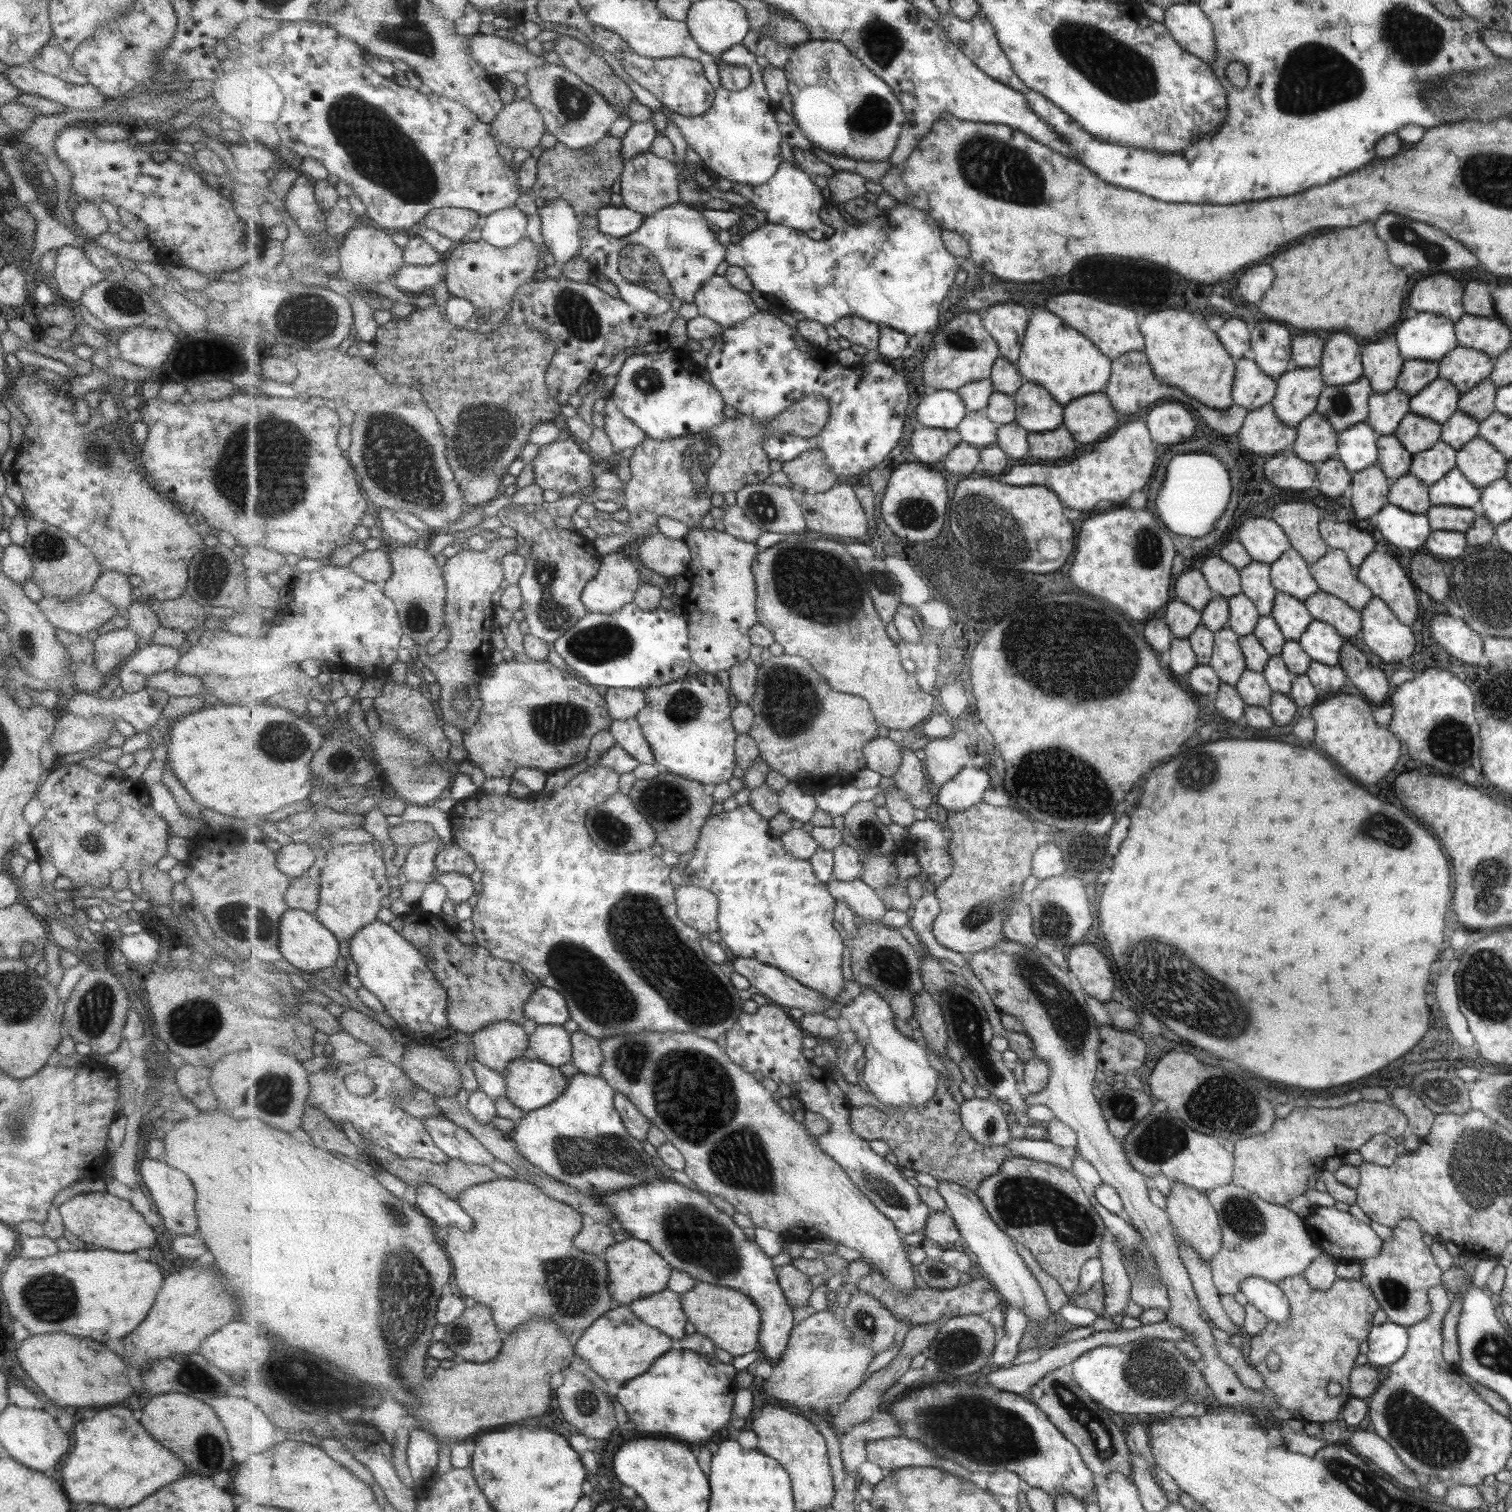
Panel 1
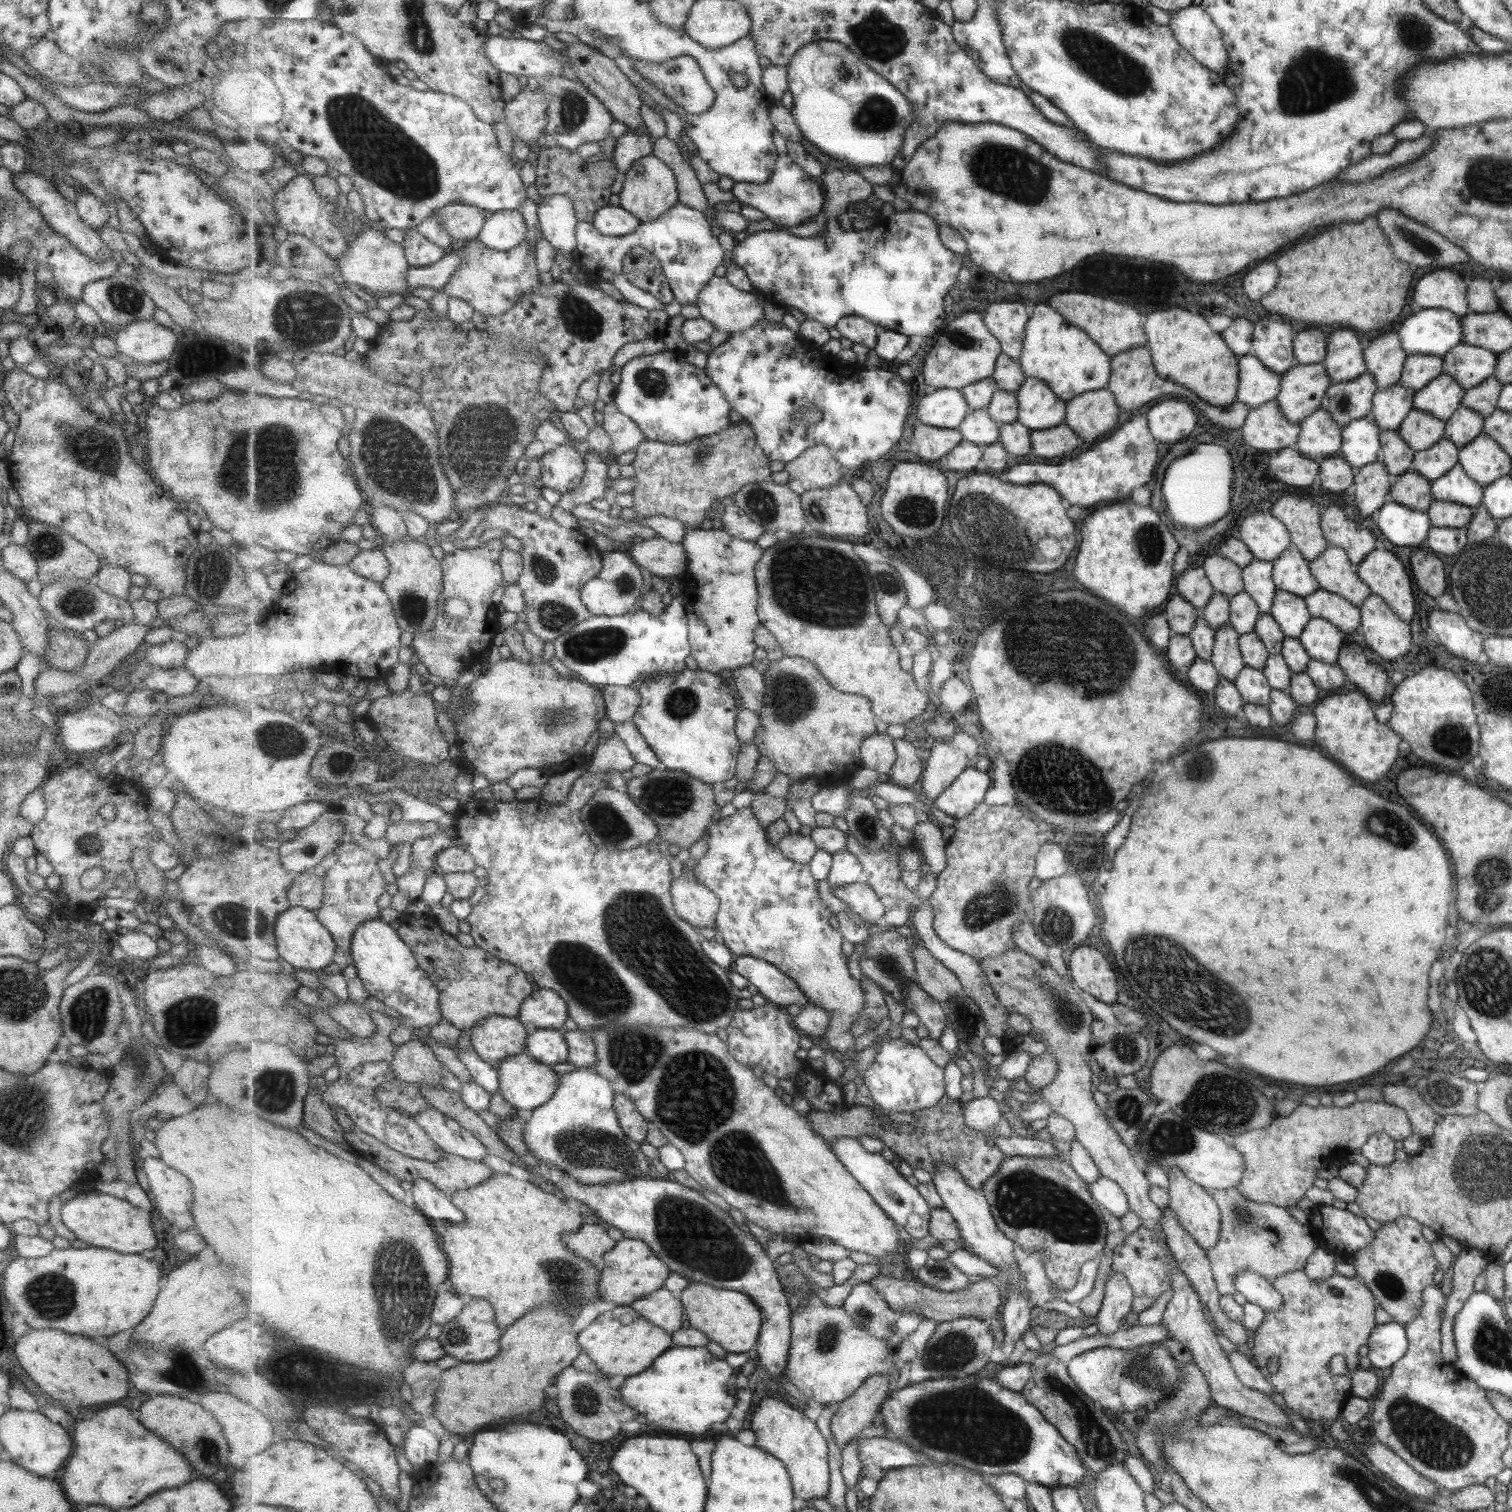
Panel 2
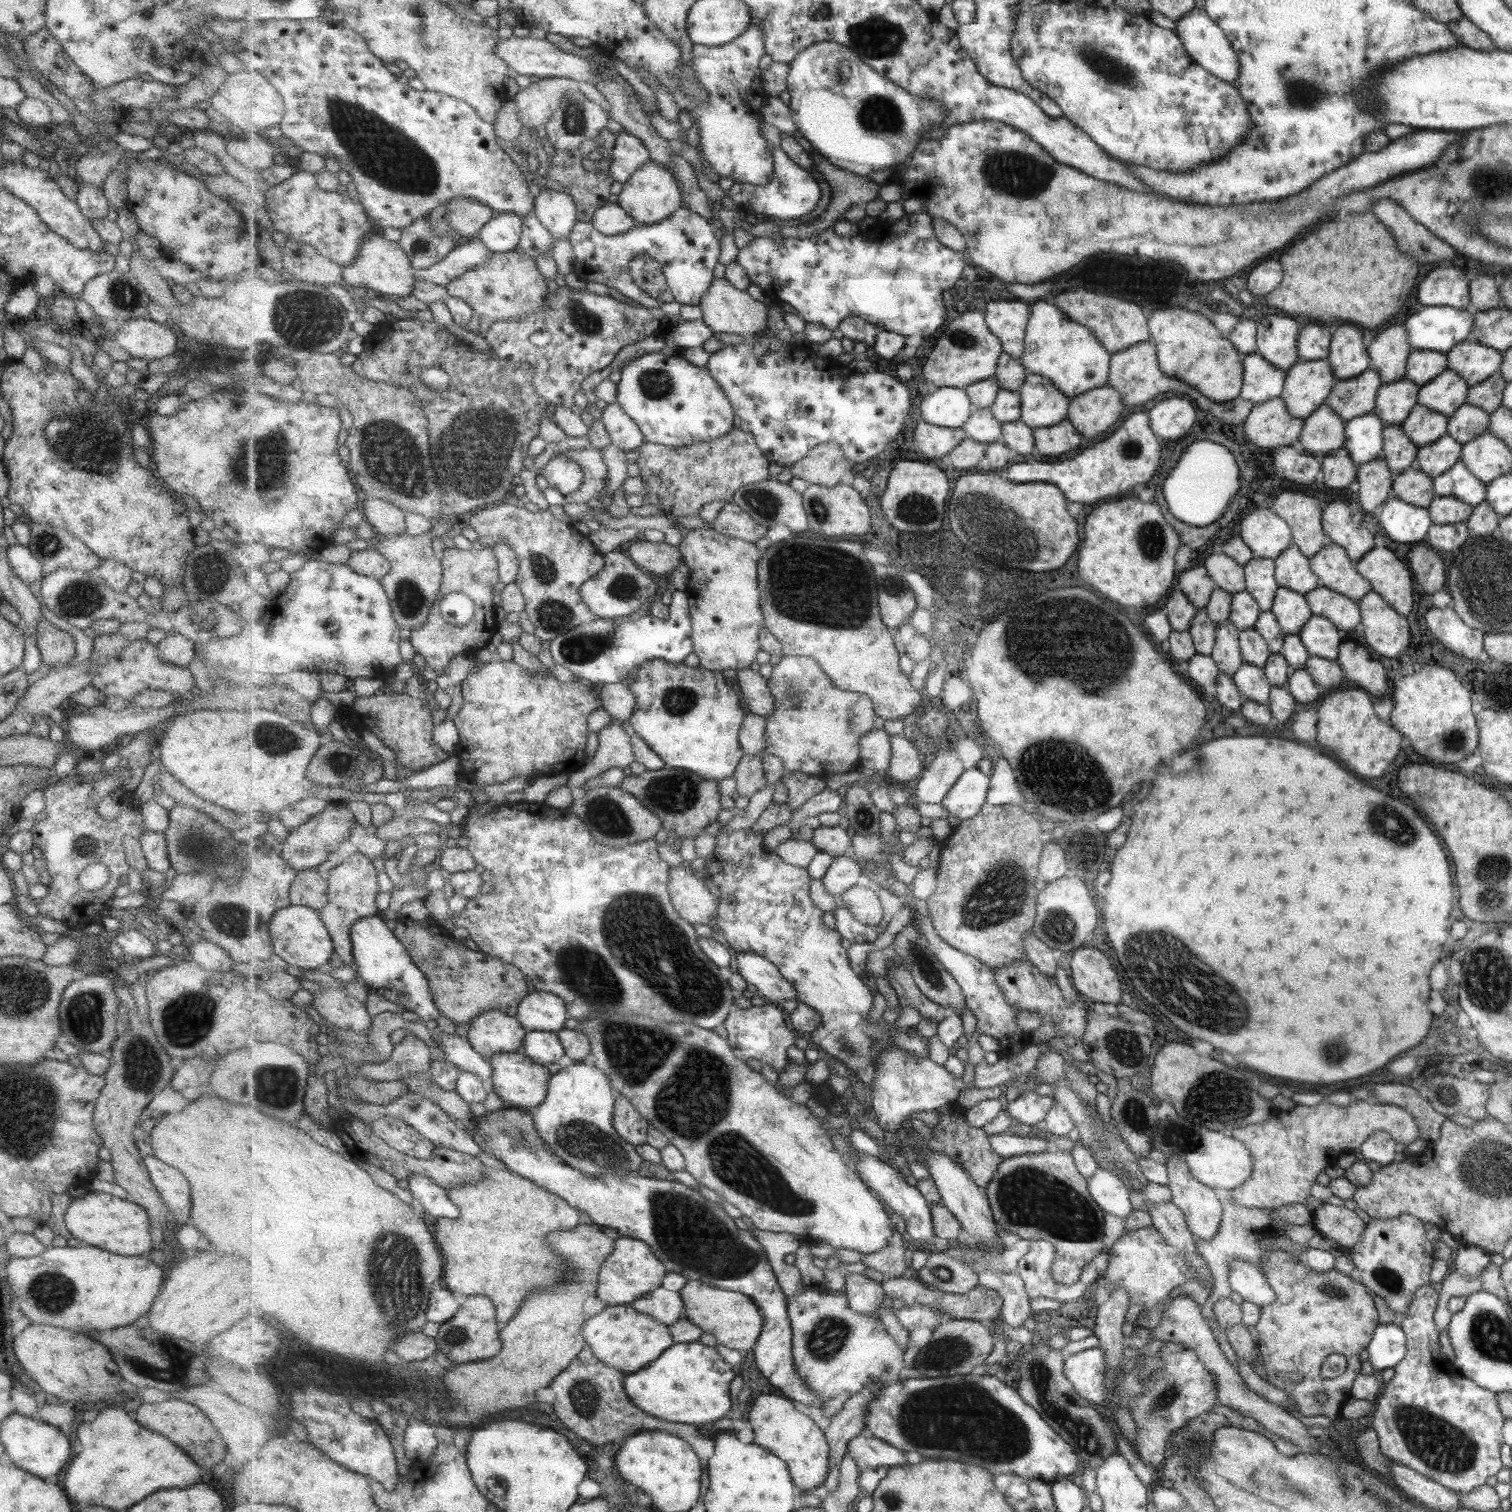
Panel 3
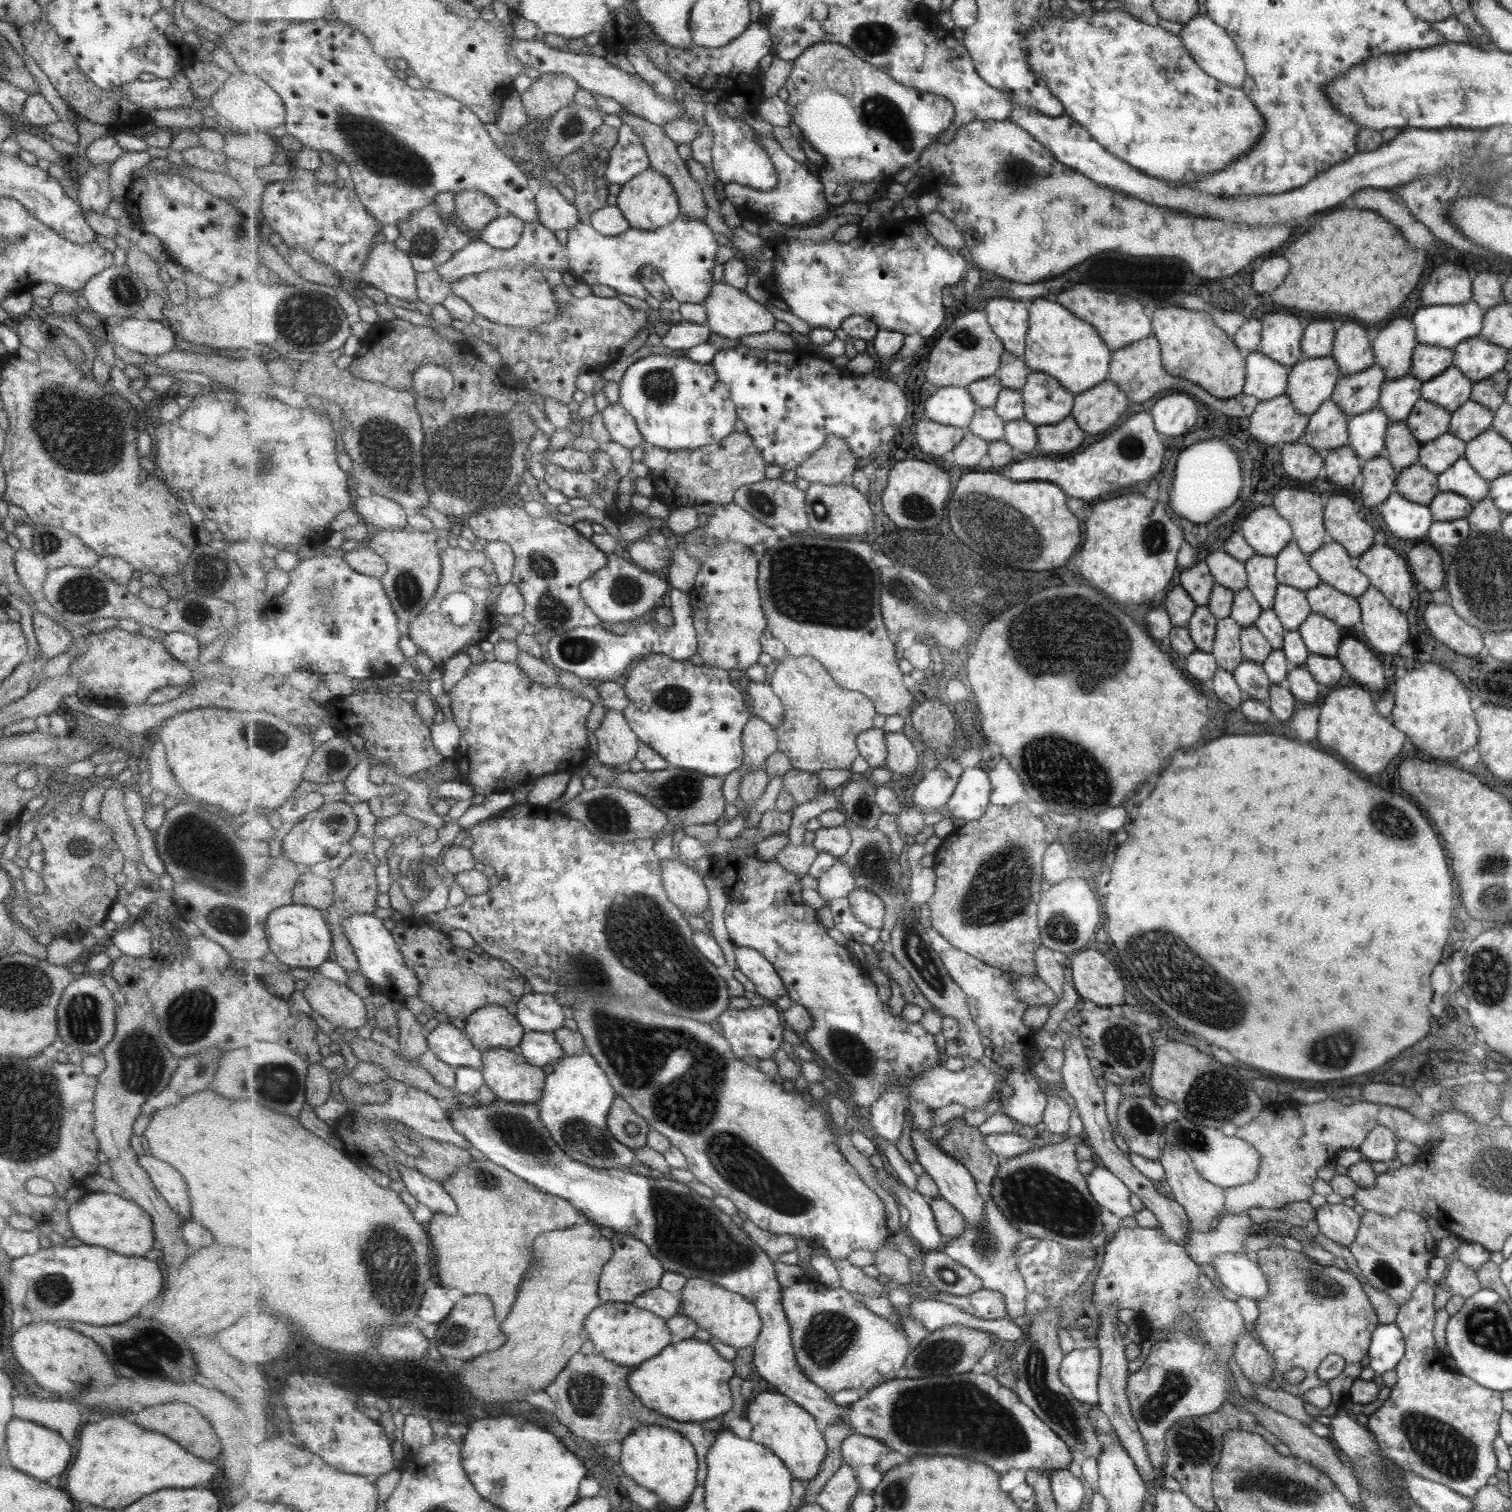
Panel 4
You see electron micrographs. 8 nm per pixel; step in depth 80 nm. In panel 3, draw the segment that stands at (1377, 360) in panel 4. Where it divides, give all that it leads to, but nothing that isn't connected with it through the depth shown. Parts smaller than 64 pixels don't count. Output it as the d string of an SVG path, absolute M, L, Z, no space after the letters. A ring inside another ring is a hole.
M1404 323L1388 324L1379 330L1367 350L1370 369L1377 372L1382 384L1405 378L1406 363L1413 350Z

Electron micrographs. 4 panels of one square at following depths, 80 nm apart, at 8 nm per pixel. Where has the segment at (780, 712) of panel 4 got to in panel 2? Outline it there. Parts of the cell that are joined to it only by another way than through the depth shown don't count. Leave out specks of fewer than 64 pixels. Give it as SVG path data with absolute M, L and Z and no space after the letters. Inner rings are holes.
M745 666L733 671L732 680L739 693L743 709L761 713L765 709L766 682L761 668Z

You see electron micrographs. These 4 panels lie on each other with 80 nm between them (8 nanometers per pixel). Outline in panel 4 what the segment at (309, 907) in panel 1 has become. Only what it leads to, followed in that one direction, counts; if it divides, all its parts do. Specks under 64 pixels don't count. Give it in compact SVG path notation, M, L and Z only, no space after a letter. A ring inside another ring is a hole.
M305 870L294 888L294 902L311 905L325 912L334 905L335 891L333 878L313 875Z

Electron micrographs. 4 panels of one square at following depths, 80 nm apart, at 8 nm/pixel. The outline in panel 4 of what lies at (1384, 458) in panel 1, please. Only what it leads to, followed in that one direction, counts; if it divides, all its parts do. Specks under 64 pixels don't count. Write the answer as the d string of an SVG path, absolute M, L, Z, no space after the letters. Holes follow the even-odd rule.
M1395 421L1386 428L1385 458L1394 462L1394 469L1406 469L1418 462L1418 452L1421 444L1411 434L1405 421Z

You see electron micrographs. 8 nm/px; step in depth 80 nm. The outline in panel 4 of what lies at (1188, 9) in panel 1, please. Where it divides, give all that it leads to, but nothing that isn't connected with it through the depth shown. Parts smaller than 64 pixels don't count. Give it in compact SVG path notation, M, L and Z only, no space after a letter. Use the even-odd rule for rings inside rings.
M1196 14L1189 23L1181 27L1178 37L1182 39L1194 62L1211 75L1211 78L1218 79L1218 82L1230 87L1242 88L1246 78L1246 65L1234 39L1223 30L1223 27L1213 23L1207 15Z

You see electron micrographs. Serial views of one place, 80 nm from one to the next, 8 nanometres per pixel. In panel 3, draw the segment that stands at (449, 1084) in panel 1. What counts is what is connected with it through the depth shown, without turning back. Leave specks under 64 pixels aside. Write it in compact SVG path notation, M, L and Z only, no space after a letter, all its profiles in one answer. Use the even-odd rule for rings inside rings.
M405 1030L405 1032L403 1040L395 1046L389 1062L377 1064L365 1061L359 1066L365 1079L372 1081L406 1080L409 1075L429 1072L431 1068L429 1046L410 1031Z

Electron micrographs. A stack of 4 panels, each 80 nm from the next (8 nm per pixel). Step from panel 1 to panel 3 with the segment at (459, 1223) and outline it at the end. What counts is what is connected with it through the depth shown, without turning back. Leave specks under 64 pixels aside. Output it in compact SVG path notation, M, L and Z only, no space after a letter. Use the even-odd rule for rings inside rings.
M411 1173L407 1178L414 1201L419 1202L433 1219L461 1217L461 1210L451 1201L448 1190L427 1175Z

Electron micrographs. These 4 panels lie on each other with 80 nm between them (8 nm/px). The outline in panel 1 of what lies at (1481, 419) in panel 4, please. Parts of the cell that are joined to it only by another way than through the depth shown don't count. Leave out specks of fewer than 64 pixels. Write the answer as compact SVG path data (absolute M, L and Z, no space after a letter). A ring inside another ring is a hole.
M1457 411L1441 425L1441 440L1458 451L1466 442L1478 436L1480 423L1471 415L1463 411Z

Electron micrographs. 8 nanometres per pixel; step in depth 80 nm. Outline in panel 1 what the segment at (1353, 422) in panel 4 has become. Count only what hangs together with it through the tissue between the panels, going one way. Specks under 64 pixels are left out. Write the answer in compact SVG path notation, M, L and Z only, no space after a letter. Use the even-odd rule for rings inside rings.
M1365 421L1340 431L1338 436L1339 460L1352 474L1363 470L1378 460L1378 446L1375 446L1375 430Z

